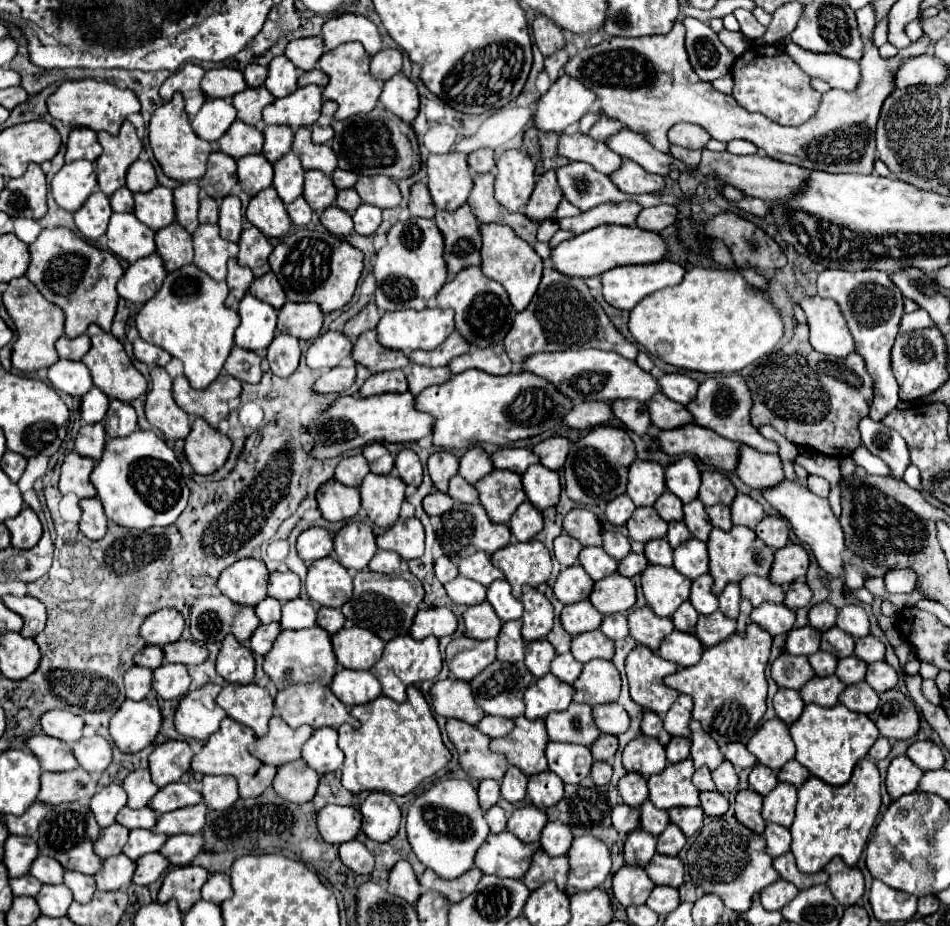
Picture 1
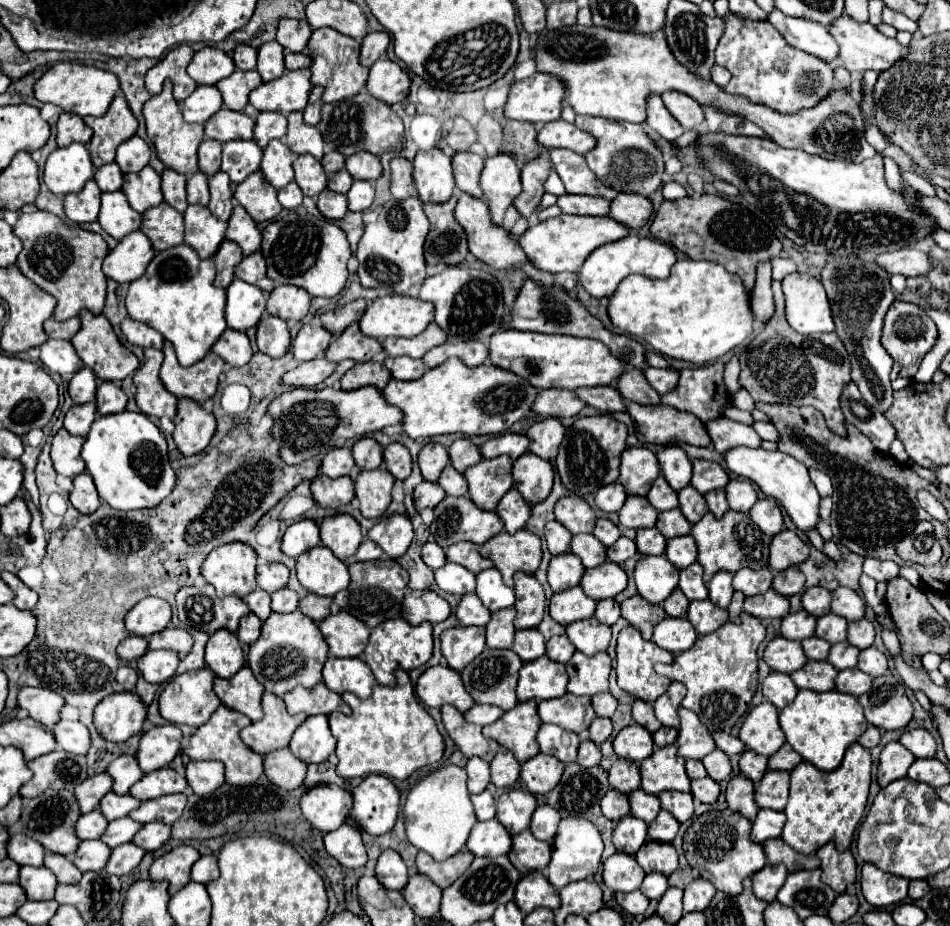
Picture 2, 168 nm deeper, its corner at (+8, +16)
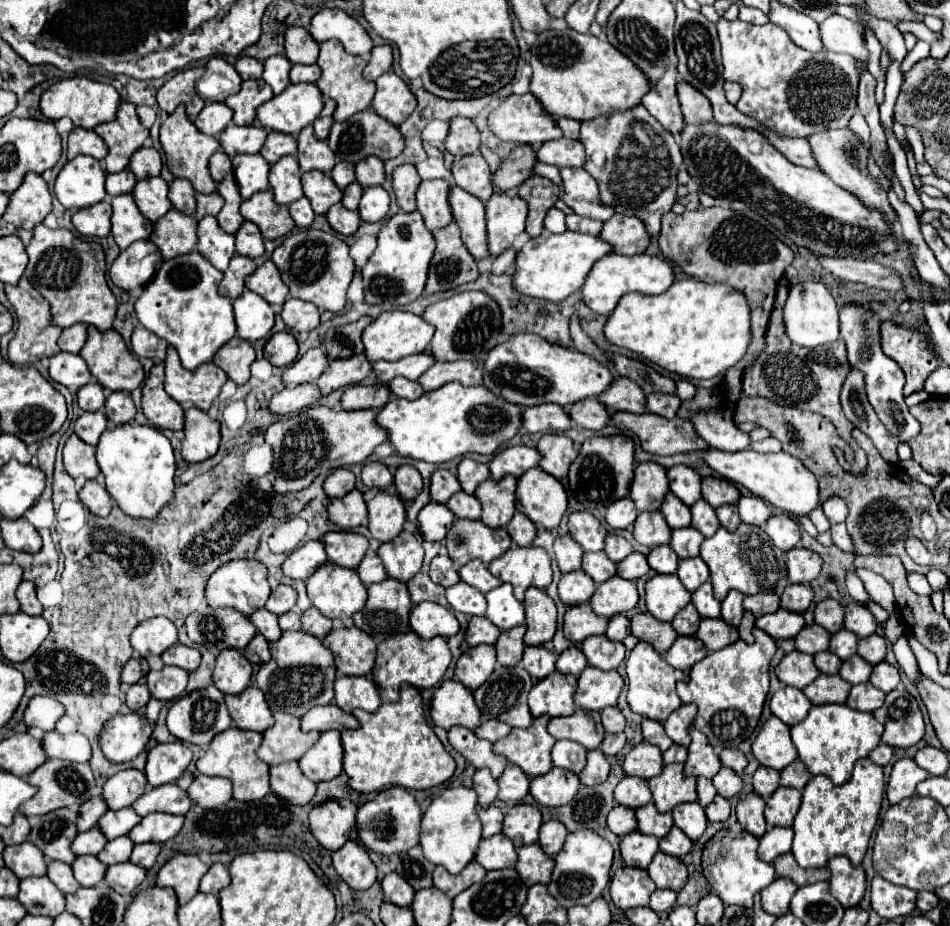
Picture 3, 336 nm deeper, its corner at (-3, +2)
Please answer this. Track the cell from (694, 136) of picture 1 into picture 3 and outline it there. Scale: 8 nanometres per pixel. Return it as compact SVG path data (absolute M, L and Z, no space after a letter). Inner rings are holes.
M678 82L678 98L682 104L682 114L688 124L702 124L712 120L712 106L708 98L700 92L694 90L688 82Z

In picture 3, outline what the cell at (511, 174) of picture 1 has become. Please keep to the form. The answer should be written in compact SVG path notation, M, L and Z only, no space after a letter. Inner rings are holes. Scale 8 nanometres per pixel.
M506 192L494 194L486 204L486 232L488 250L496 258L506 252L514 238L524 232L528 206L518 196L508 196Z

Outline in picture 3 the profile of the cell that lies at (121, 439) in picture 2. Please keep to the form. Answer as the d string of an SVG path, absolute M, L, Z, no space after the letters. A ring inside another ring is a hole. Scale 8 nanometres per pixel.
M140 424L108 426L96 446L96 458L98 458L98 466L104 474L108 494L116 500L116 504L126 514L130 514L134 518L154 518L170 502L170 498L174 494L174 470L176 470L174 452L172 452L170 440L156 428L140 426Z

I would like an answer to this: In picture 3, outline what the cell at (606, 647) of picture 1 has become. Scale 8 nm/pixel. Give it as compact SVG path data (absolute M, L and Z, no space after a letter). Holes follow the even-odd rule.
M590 636L582 642L582 652L588 658L590 666L600 670L616 670L626 656L622 642L610 642L606 636Z

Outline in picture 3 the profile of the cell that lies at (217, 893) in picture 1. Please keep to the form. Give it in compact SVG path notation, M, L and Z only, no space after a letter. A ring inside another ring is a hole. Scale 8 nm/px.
M212 864L210 870L200 880L200 892L218 894L222 888L230 884L230 874L224 864Z

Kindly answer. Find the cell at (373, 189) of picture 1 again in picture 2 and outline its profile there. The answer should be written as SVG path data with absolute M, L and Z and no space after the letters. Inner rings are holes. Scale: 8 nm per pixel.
M357 152L355 156L347 158L345 166L355 180L375 182L383 174L383 166L381 166L379 158L371 156L371 152Z

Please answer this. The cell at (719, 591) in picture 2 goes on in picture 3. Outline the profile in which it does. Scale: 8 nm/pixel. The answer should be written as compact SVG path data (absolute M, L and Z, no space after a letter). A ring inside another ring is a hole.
M730 590L730 594L724 598L724 602L722 602L722 620L728 626L736 628L740 624L742 614L744 614L742 600L744 600L744 596L738 594L738 590Z

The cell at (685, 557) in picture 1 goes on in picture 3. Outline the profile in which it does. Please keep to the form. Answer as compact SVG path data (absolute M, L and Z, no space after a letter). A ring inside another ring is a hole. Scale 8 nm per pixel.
M698 556L686 558L686 560L680 560L676 576L680 578L680 582L684 584L684 588L688 592L694 592L694 590L698 590L698 586L702 586L708 580L708 566Z

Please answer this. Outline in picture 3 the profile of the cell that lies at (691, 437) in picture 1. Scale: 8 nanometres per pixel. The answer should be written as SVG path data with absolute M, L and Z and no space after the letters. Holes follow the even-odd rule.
M610 412L610 418L612 418L612 424L616 428L632 432L640 440L642 450L650 452L650 454L672 456L672 454L678 454L678 452L702 452L702 450L708 450L708 444L694 432L694 426L690 426L688 420L682 420L678 416L672 418L672 420L666 420L666 418L650 414L650 412L644 412L644 414Z

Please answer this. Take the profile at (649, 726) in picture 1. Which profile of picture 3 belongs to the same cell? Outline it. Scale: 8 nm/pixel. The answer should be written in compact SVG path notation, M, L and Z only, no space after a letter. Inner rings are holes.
M644 718L644 720L642 720L642 734L644 734L644 740L646 740L646 742L658 746L662 752L672 746L672 740L666 736L662 724L658 724L656 720Z

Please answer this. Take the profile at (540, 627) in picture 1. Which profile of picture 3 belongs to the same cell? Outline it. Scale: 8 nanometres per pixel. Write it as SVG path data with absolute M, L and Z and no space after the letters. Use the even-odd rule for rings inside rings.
M528 588L524 598L524 608L528 624L524 644L528 646L548 644L556 632L556 606L552 598L544 590Z

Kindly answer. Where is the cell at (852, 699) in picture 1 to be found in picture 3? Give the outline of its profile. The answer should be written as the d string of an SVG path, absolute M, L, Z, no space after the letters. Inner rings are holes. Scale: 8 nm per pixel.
M866 682L866 684L852 686L846 704L854 710L860 710L860 712L874 712L882 706L884 698L886 698L886 694L882 690L870 686L870 682Z

